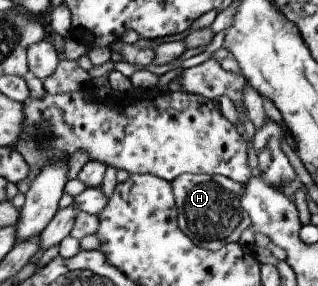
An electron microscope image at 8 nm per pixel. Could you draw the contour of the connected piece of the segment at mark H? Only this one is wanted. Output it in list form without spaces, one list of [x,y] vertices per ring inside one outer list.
[[[178,175],[171,183],[177,223],[180,230],[189,236],[199,247],[217,251],[230,243],[238,243],[242,232],[251,226],[251,218],[240,204],[244,185],[222,175]]]

